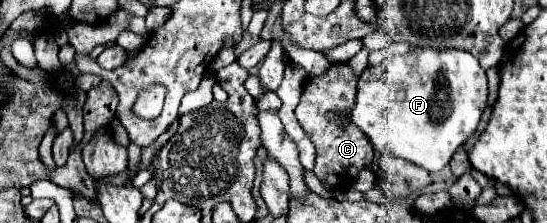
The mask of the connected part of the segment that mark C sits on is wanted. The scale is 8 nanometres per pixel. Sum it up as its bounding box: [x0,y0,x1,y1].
[294,64,374,188]

